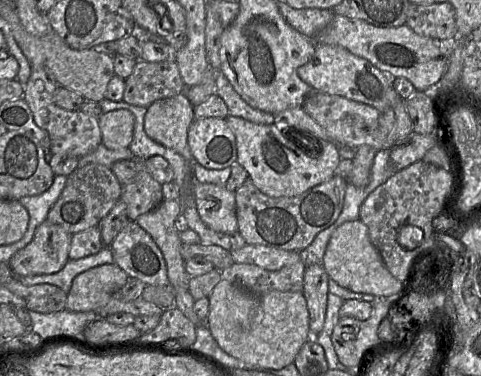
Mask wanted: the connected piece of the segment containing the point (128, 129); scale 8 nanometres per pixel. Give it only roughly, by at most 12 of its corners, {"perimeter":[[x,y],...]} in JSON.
{"perimeter":[[125,109],[98,117],[101,143],[128,148],[134,115]]}

